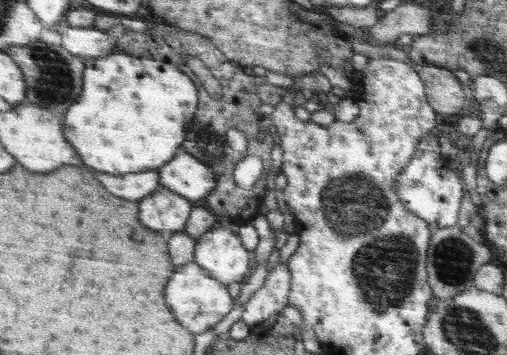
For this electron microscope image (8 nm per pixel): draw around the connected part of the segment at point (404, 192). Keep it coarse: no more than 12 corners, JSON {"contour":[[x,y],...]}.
{"contour":[[436,134],[396,177],[398,199],[432,231],[454,226],[464,197]]}

